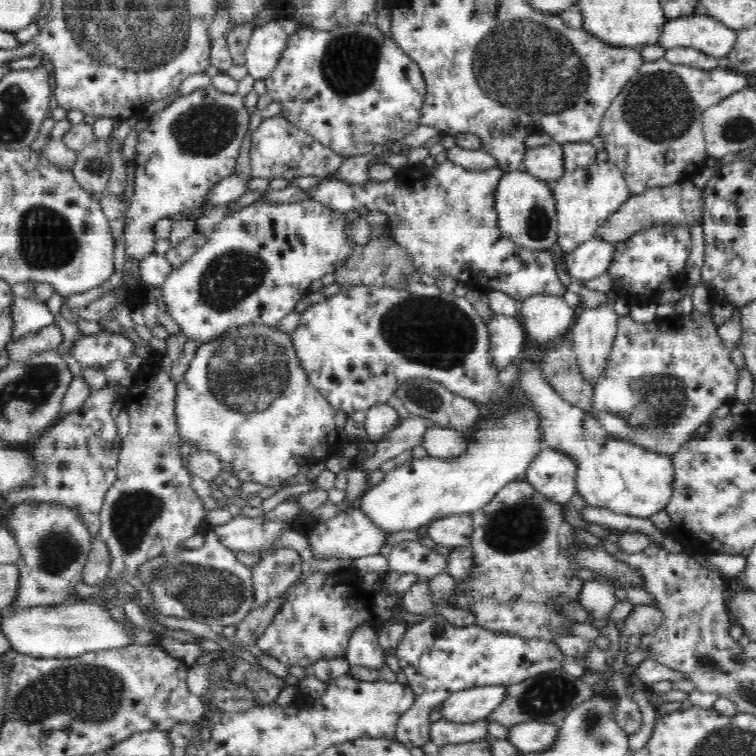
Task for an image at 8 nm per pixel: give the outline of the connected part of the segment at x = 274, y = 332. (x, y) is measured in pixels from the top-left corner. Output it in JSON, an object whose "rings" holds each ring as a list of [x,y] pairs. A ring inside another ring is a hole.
{"rings":[[[239,326],[232,327],[207,343],[199,344],[194,357],[189,362],[183,379],[176,385],[176,425],[181,438],[185,438],[193,449],[203,450],[205,453],[216,455],[221,461],[224,460],[226,466],[230,466],[232,474],[255,484],[264,484],[264,487],[276,486],[282,480],[288,480],[290,476],[310,470],[316,463],[326,462],[331,457],[339,454],[340,445],[338,428],[336,427],[336,410],[328,402],[328,399],[310,383],[307,371],[300,365],[299,357],[292,341],[292,334],[282,331],[273,326]]]}

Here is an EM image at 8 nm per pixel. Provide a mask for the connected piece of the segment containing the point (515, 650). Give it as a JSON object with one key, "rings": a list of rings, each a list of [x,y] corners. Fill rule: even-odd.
{"rings":[[[433,613],[424,618],[422,622],[412,624],[411,628],[404,631],[401,639],[397,642],[395,655],[401,667],[402,677],[407,678],[408,687],[414,692],[415,704],[404,713],[397,722],[395,741],[404,743],[409,749],[420,747],[426,741],[430,741],[429,725],[432,708],[447,701],[454,693],[462,693],[468,689],[484,688],[487,686],[509,686],[526,681],[527,678],[536,677],[542,673],[548,673],[554,669],[562,669],[564,653],[554,648],[550,643],[542,640],[528,640],[524,637],[509,636],[504,633],[489,632],[488,629],[477,626],[454,627],[448,623],[444,616]],[[435,626],[441,626],[441,635],[434,635],[432,630]]]}

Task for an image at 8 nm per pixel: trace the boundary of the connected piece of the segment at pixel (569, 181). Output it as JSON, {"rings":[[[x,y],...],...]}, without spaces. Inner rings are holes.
{"rings":[[[612,161],[594,162],[586,168],[567,171],[563,174],[562,180],[550,184],[550,188],[556,199],[559,230],[556,249],[560,254],[569,253],[581,242],[595,236],[598,228],[632,196],[624,174],[612,164]]]}

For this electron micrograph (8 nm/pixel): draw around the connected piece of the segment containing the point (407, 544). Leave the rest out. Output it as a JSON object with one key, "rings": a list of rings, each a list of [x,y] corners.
{"rings":[[[404,540],[400,544],[387,548],[385,551],[389,570],[399,573],[414,573],[420,580],[432,578],[440,573],[446,573],[447,556],[440,554],[436,547],[428,548],[426,544],[414,540]]]}

